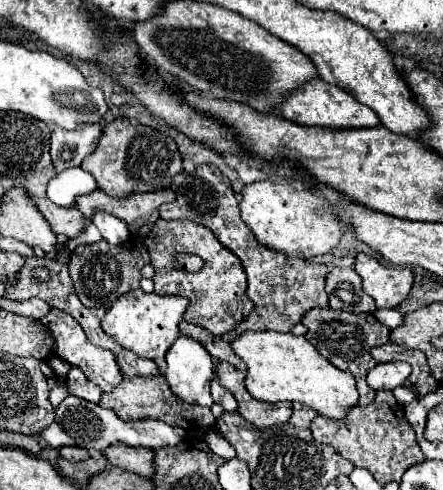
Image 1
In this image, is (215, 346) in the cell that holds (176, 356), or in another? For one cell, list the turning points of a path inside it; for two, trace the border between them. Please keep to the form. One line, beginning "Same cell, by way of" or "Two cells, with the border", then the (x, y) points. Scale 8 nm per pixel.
Two cells, with the border (181, 335), (188, 336), (188, 338), (193, 338), (196, 342), (199, 342), (216, 364)

